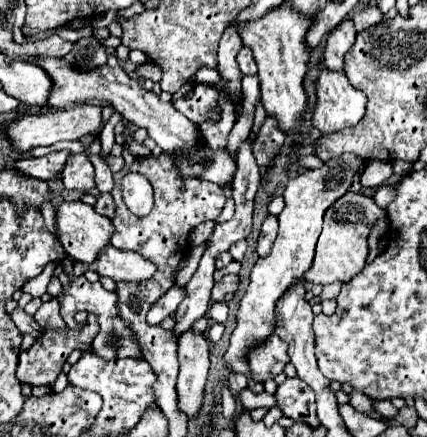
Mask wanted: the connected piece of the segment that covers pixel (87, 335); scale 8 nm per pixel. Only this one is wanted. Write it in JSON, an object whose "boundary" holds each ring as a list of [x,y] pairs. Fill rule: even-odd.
{"boundary":[[[89,315],[85,327],[81,331],[45,331],[27,351],[19,353],[19,367],[17,367],[17,379],[21,383],[29,383],[29,385],[53,385],[53,381],[57,379],[57,375],[61,373],[63,363],[67,361],[69,353],[73,349],[81,349],[81,351],[89,351],[93,337],[99,333],[99,323],[95,315]]]}

